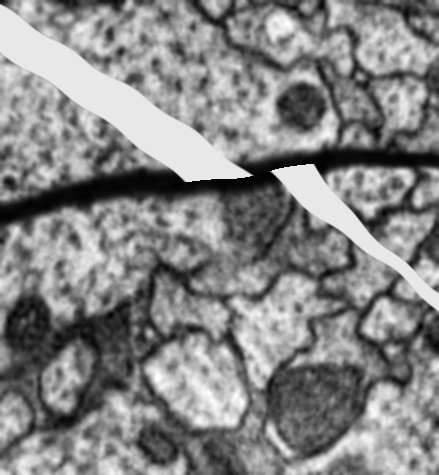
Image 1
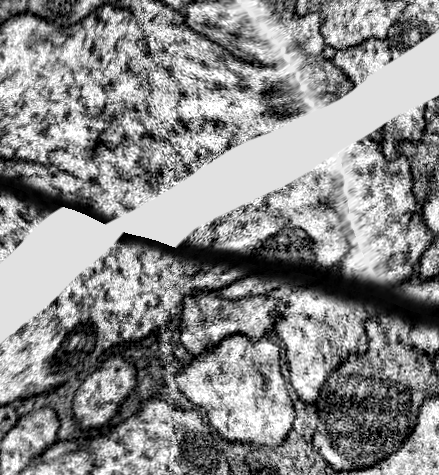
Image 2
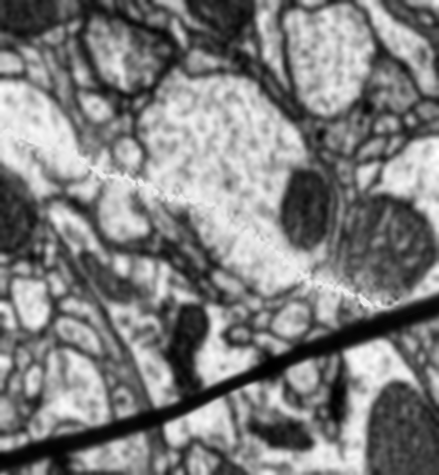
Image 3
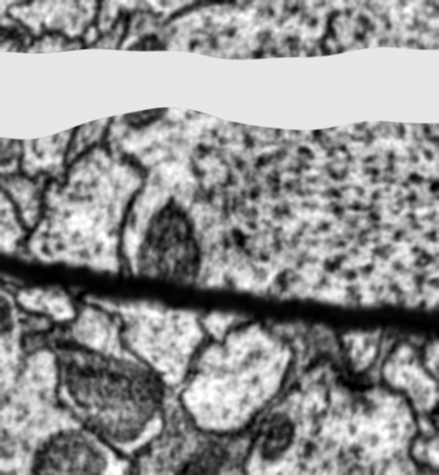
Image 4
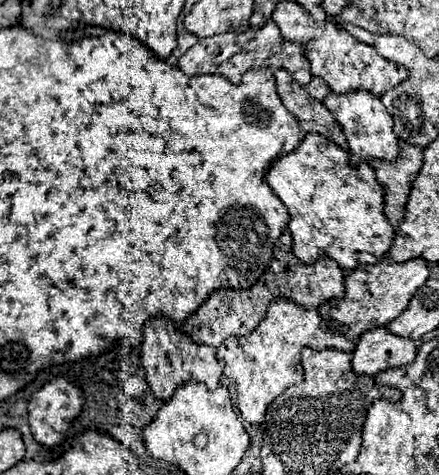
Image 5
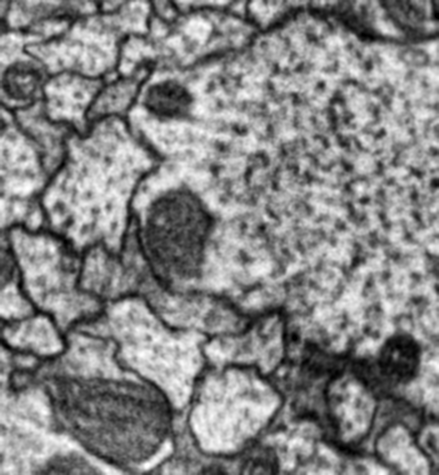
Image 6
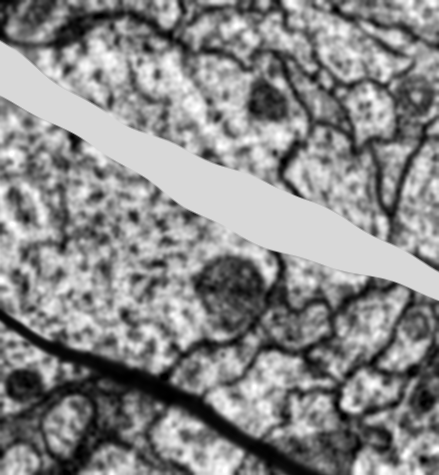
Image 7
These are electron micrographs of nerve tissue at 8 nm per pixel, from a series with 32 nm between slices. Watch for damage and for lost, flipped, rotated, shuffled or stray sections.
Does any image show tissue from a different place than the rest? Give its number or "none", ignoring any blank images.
3

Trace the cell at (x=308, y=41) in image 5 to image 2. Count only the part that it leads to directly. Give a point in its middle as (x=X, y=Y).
(x=348, y=15)

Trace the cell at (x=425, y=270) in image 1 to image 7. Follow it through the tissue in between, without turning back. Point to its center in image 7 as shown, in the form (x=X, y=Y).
(x=414, y=337)

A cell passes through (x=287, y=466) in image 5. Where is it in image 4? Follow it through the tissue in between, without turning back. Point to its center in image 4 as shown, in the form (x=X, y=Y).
(x=111, y=389)

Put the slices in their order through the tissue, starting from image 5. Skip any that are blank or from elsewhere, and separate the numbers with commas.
5, 7, 4, 6, 1, 2

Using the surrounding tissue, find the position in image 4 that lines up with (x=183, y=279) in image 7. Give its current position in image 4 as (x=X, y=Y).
(x=207, y=236)

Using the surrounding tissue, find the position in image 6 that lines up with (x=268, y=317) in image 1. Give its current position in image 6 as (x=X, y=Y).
(x=164, y=346)

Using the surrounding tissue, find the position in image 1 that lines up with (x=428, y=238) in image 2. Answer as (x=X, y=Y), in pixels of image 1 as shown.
(x=413, y=178)

